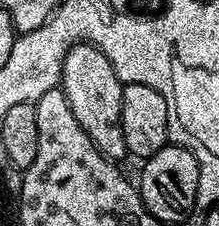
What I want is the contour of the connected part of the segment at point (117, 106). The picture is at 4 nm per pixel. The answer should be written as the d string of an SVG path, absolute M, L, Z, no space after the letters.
M74 43L67 53L61 70L59 90L67 97L67 105L71 105L71 113L75 113L75 121L83 125L83 133L91 137L95 149L103 153L110 161L126 158L127 152L123 141L123 84L115 73L111 61L92 43Z

